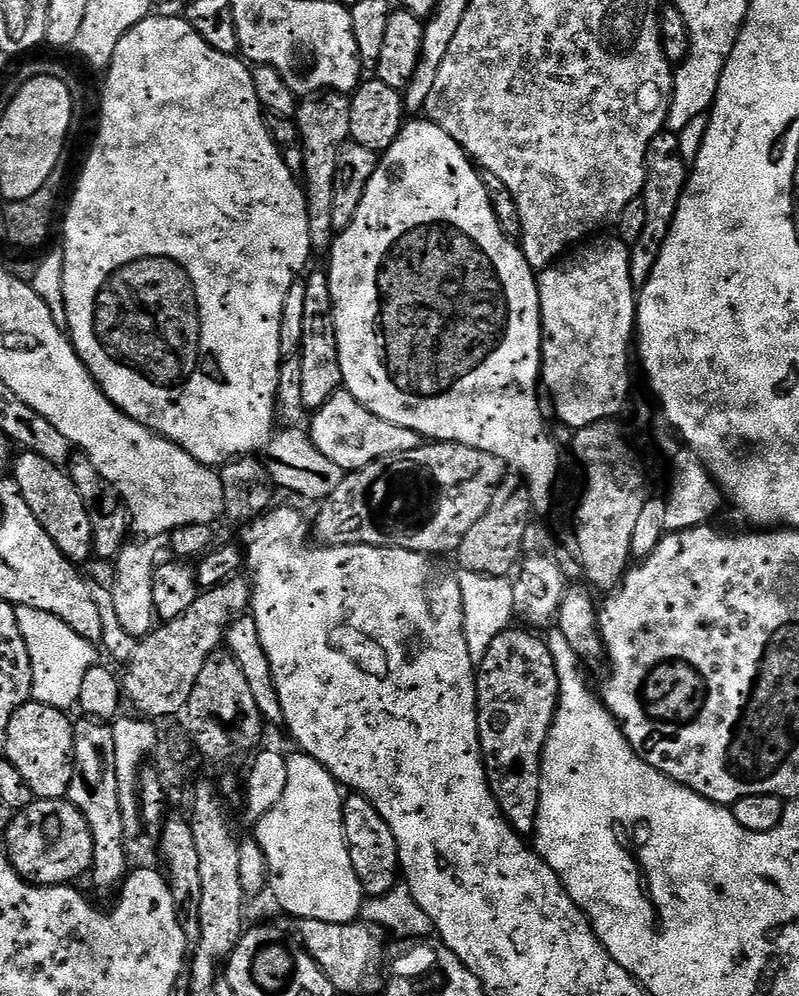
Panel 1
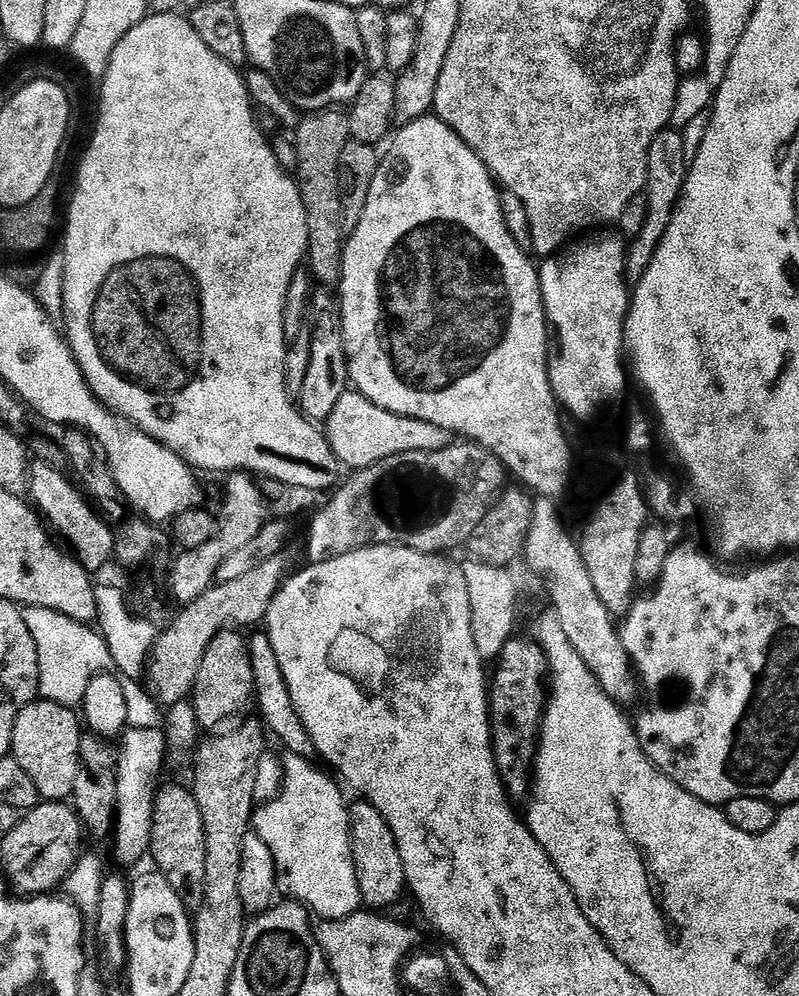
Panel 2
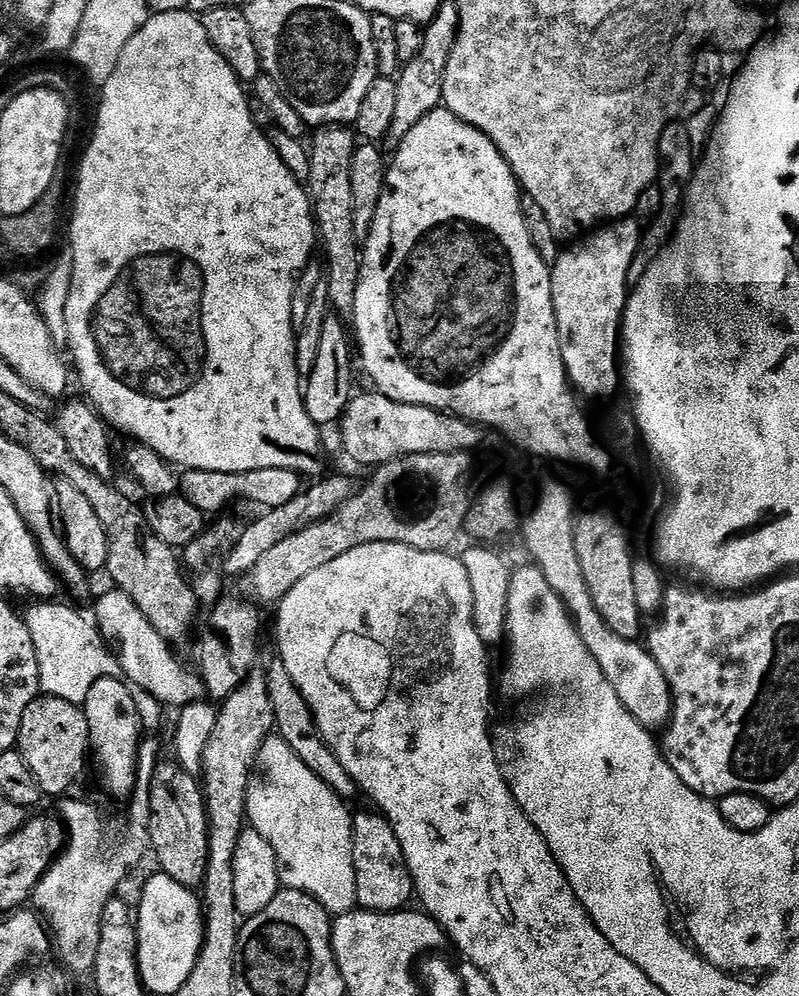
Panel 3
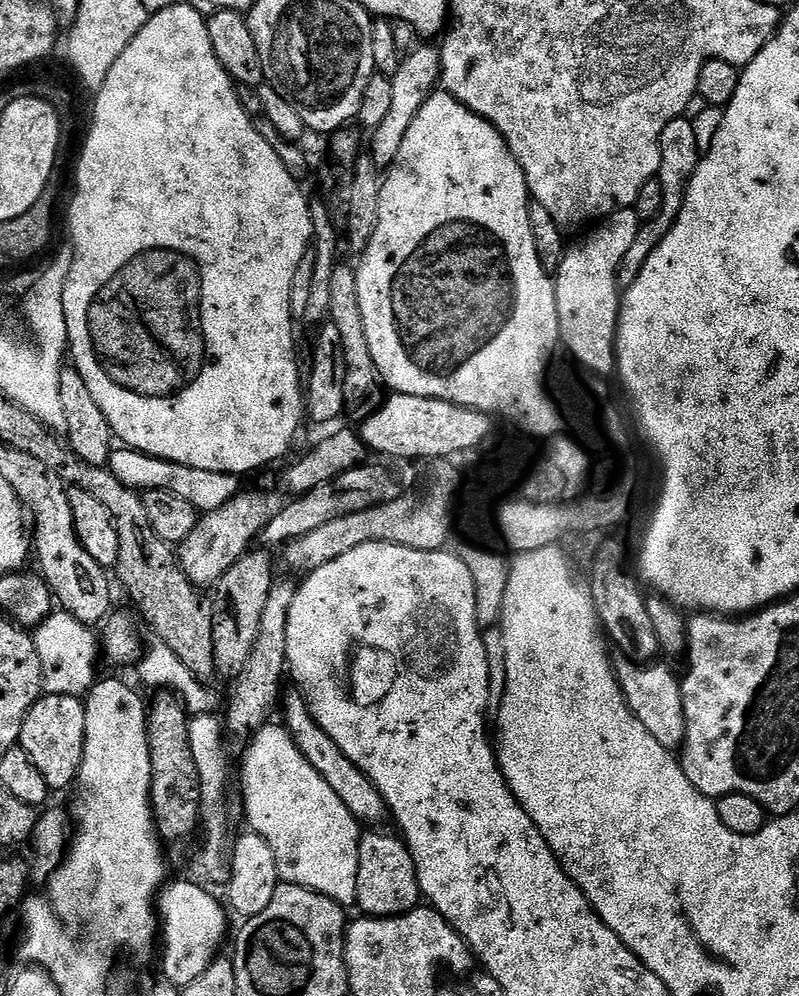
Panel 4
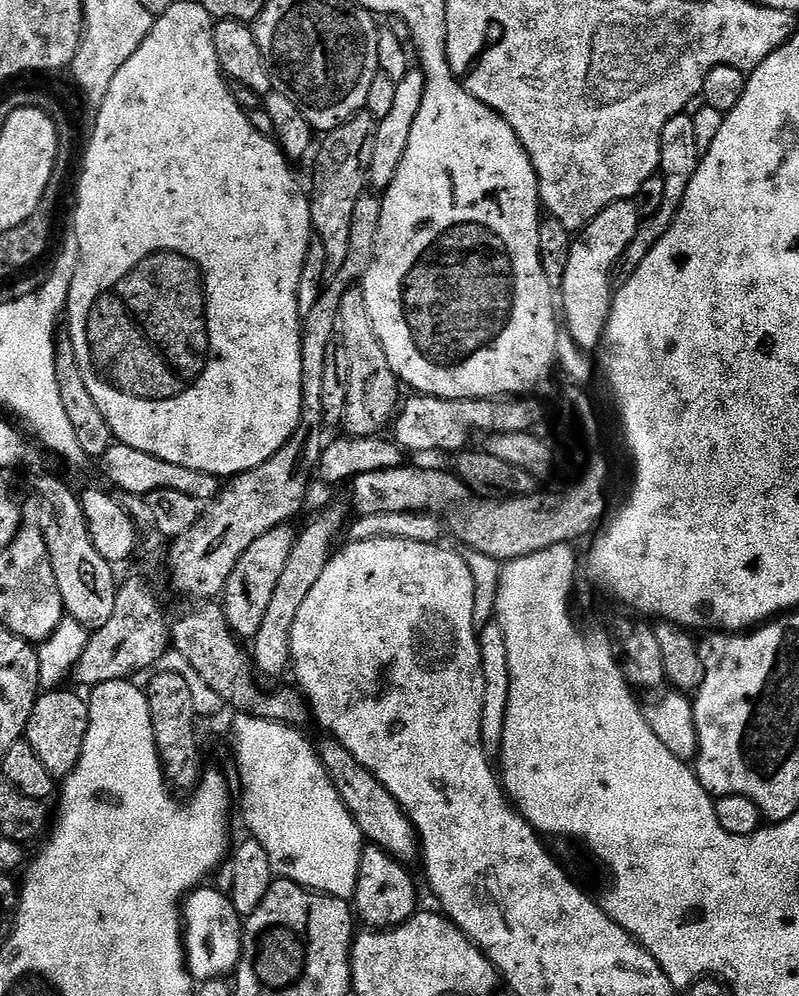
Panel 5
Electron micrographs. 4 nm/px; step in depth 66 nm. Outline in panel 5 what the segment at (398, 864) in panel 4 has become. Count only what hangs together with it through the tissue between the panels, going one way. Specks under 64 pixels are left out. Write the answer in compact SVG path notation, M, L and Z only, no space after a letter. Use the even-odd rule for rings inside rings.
M375 846L365 847L358 866L358 882L354 897L354 912L372 930L387 930L406 923L416 915L416 884L401 861L395 860L388 852Z

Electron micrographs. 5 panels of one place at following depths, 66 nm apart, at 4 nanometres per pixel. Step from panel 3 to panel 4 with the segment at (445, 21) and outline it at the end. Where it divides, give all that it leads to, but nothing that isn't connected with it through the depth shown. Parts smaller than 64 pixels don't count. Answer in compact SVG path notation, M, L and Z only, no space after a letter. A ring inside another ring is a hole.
M413 47L401 59L398 66L398 74L392 76L392 97L388 116L382 122L382 126L371 129L372 149L370 155L376 167L384 170L392 165L394 158L398 158L398 149L402 147L403 140L406 139L406 130L410 130L410 122L418 118L418 110L437 91L438 85L442 80L442 69L440 67L440 49Z

